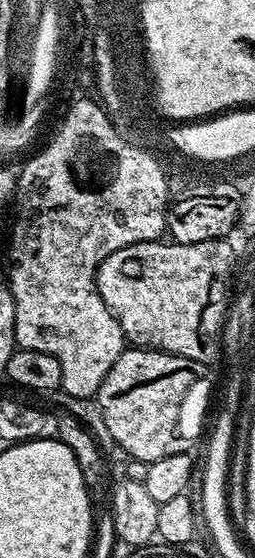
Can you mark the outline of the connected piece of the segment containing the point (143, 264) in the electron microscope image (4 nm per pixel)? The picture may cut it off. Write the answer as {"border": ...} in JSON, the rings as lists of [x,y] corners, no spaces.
{"border":[[[170,239],[142,241],[129,247],[121,247],[101,263],[97,271],[95,286],[99,289],[105,307],[117,319],[124,338],[140,349],[160,349],[163,353],[181,355],[195,361],[197,343],[197,321],[199,311],[205,303],[209,279],[213,273],[221,273],[221,267],[228,267],[237,254],[230,240],[206,241],[205,243],[177,243]]]}

